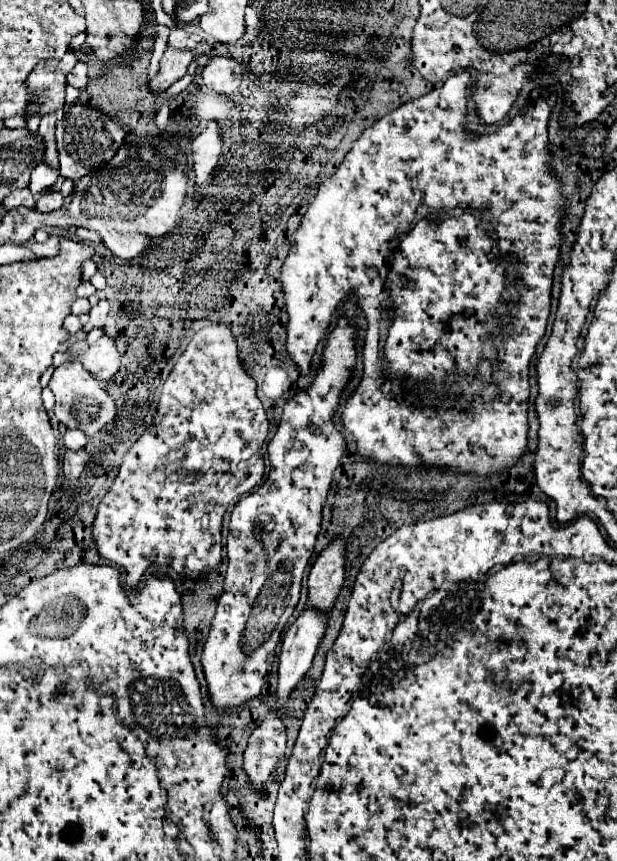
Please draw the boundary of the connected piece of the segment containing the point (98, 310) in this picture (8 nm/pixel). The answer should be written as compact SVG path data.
M99 301L97 305L91 307L91 313L89 313L89 320L83 327L83 331L90 332L95 327L103 327L105 325L105 317L107 317L107 311L109 311L109 303L107 301Z

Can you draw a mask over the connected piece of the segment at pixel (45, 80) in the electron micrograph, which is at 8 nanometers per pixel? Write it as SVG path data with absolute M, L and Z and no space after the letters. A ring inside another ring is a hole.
M67 51L63 61L45 61L39 63L39 67L33 69L31 73L31 81L27 81L27 85L31 85L31 89L35 89L35 97L31 97L31 105L27 107L29 115L47 115L51 111L61 111L65 107L65 85L67 85L67 75L69 71L79 63L79 57L75 51Z

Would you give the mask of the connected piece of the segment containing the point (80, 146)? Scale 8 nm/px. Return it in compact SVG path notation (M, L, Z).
M81 103L65 111L65 115L57 121L55 135L57 135L57 151L59 151L59 163L61 163L59 171L65 179L71 179L71 181L79 181L83 175L107 165L107 161L111 161L111 157L125 141L125 131L113 117L109 117L107 113L95 107L81 105Z

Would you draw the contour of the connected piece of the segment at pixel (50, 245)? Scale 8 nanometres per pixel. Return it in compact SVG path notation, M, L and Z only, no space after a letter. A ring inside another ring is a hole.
M51 236L44 243L31 243L30 241L27 241L23 244L23 246L33 250L33 253L37 258L49 258L57 255L57 253L59 252L59 243L60 237Z

